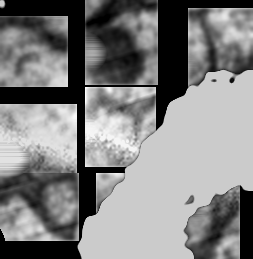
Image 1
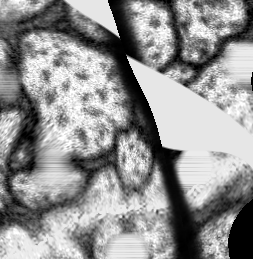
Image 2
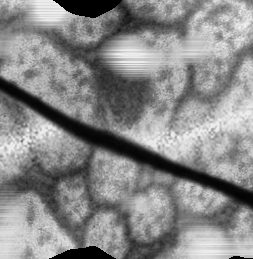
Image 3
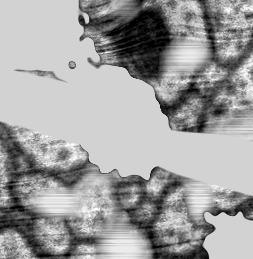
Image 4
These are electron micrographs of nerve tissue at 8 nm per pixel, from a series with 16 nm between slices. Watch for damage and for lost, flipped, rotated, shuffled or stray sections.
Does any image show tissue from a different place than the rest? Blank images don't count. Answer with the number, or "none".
none

